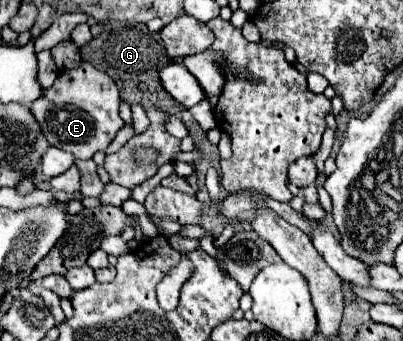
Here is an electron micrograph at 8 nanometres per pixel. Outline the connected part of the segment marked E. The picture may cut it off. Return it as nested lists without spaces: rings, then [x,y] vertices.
[[[81,60],[71,72],[59,72],[55,84],[43,90],[43,96],[31,104],[31,114],[51,146],[71,152],[75,158],[89,160],[95,152],[105,150],[117,130],[123,128],[125,122],[119,116],[119,102],[115,80],[91,62]]]

